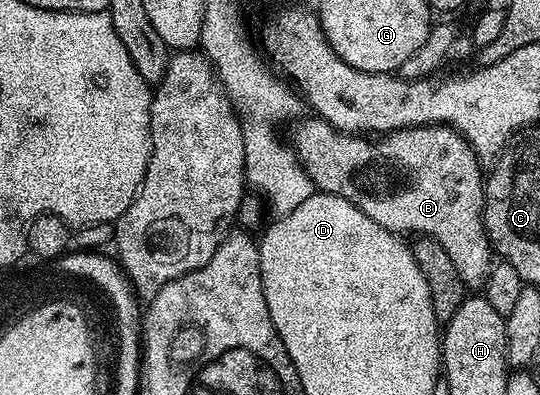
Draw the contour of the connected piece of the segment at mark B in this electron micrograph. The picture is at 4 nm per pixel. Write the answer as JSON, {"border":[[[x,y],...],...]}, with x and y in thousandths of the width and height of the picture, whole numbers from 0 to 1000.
{"border":[[[572,296],[544,332],[544,357],[541,375],[559,413],[561,428],[569,433],[570,448],[580,458],[583,476],[594,491],[620,494],[622,499],[637,499],[644,509],[652,509],[652,519],[659,519],[681,549],[689,549],[689,559],[696,559],[696,570],[704,570],[711,580],[730,587],[739,600],[787,600],[815,610],[815,620],[822,620],[830,651],[837,651],[837,661],[844,671],[844,691],[852,691],[852,701],[861,711],[865,729],[891,729],[907,699],[911,673],[911,628],[907,623],[907,603],[900,595],[900,562],[893,554],[893,527],[900,522],[900,476],[896,471],[896,430],[894,415],[889,410],[885,390],[870,375],[870,362],[856,344],[850,332],[839,332],[835,322],[824,316],[798,316],[794,322],[752,322],[744,332],[724,332],[709,339],[691,362],[691,349],[672,347],[663,337],[643,337],[639,332],[624,332],[607,306],[587,296]]]}

